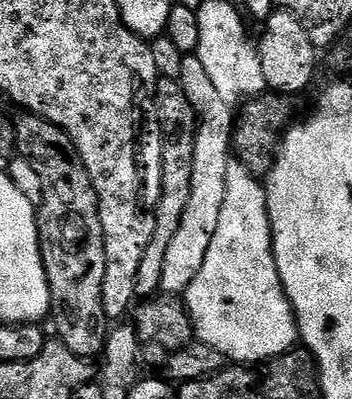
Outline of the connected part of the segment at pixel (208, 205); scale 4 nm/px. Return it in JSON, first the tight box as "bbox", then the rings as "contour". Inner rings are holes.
{"bbox":[161,54,234,296],"contour":[[[196,54],[185,55],[181,62],[181,88],[192,104],[195,127],[193,144],[193,166],[190,177],[188,203],[174,235],[168,240],[168,252],[164,252],[161,293],[166,296],[185,295],[188,284],[196,280],[196,272],[204,265],[204,256],[212,245],[212,236],[216,233],[220,220],[221,205],[224,204],[225,177],[228,164],[232,161],[232,141],[234,110],[221,99],[209,79]]]}

